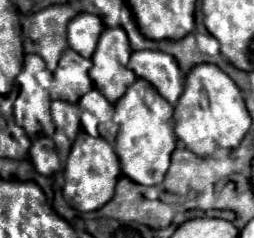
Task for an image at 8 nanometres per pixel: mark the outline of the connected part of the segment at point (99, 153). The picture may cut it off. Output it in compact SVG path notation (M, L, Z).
M84 132L74 140L64 176L64 200L78 212L94 212L112 200L116 182L120 178L120 162L114 148L104 138L92 138Z

